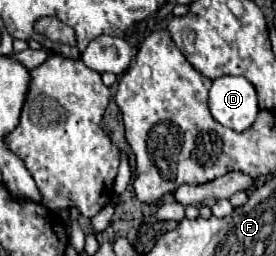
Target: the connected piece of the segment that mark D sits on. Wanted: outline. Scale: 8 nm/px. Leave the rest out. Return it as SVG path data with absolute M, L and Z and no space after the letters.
M220 76L212 80L208 106L216 122L236 132L248 130L260 110L254 86L242 76Z

